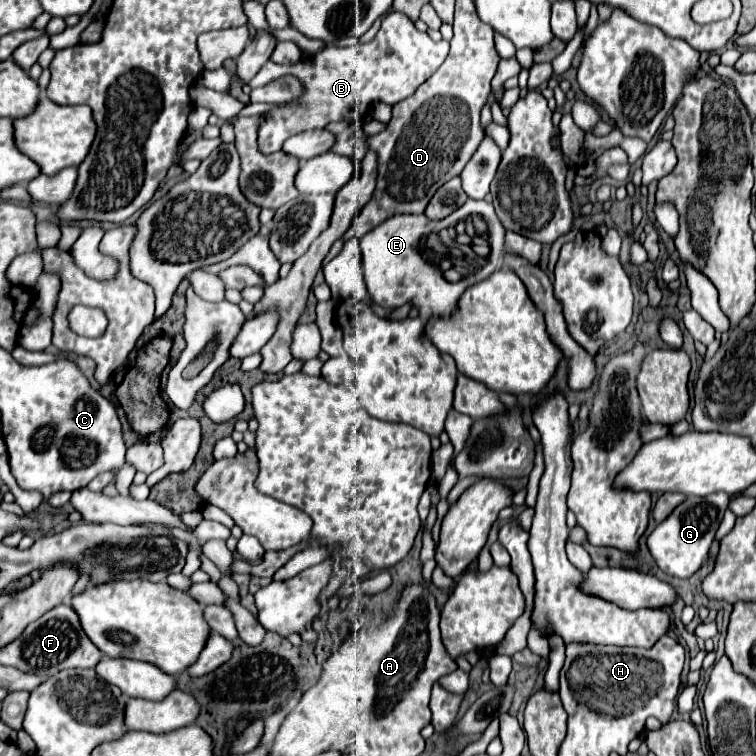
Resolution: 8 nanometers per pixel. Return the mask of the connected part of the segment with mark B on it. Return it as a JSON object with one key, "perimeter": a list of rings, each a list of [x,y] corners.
{"perimeter":[[[390,13],[384,21],[382,21],[382,27],[378,31],[378,35],[374,37],[374,41],[370,43],[364,43],[364,45],[354,45],[354,47],[334,47],[334,45],[328,45],[322,53],[306,59],[306,61],[300,61],[300,63],[294,63],[294,65],[280,65],[280,63],[274,63],[274,61],[268,61],[260,71],[258,75],[248,83],[250,87],[262,87],[282,75],[296,75],[306,91],[300,99],[292,101],[290,105],[282,107],[282,109],[276,109],[276,111],[270,111],[268,113],[268,119],[264,121],[264,125],[260,127],[260,137],[258,137],[258,147],[264,155],[272,153],[272,151],[280,151],[284,141],[304,129],[324,129],[330,121],[342,121],[342,119],[352,119],[356,121],[360,117],[360,123],[362,119],[366,117],[366,109],[376,103],[376,101],[384,101],[388,105],[394,105],[396,101],[400,99],[406,99],[408,95],[412,95],[412,91],[416,91],[416,87],[420,83],[424,83],[446,59],[448,55],[448,41],[430,41],[426,33],[420,33],[414,23],[404,15],[404,13]]]}

